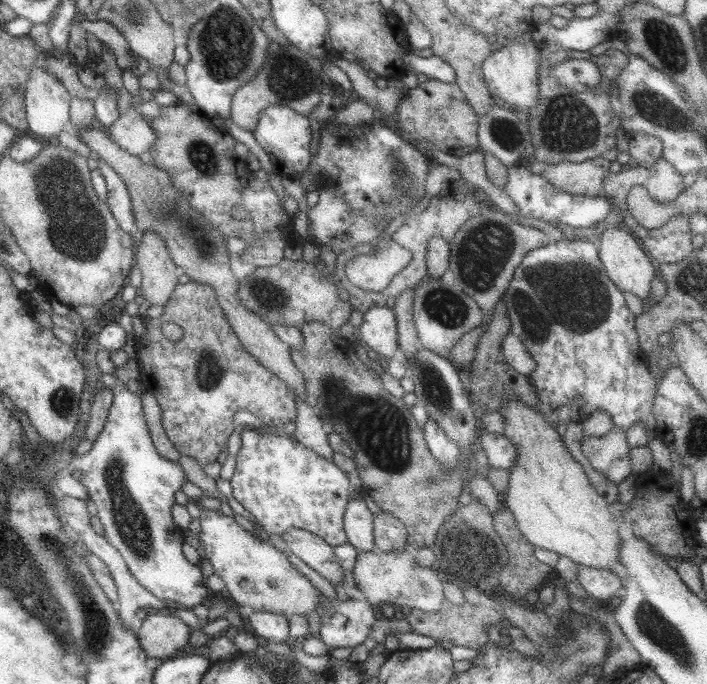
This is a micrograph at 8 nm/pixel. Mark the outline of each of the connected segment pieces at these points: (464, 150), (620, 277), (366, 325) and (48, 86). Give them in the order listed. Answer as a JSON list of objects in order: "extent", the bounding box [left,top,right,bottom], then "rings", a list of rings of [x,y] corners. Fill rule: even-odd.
[{"extent":[395,78,479,157],"rings":[[[428,78],[415,88],[404,91],[395,111],[395,118],[398,120],[397,124],[401,125],[401,130],[410,134],[413,145],[422,147],[434,156],[446,153],[459,157],[479,150],[478,116],[454,83],[443,83]],[[422,140],[426,140],[426,143],[421,144]]]},{"extent":[597,225,657,304],"rings":[[[623,225],[605,229],[599,236],[597,249],[606,275],[616,288],[621,292],[631,292],[646,304],[649,303],[651,299],[649,282],[653,276],[657,275],[657,270],[655,263],[639,248],[639,244],[635,242],[631,233]]]},{"extent":[359,306,398,361],"rings":[[[373,306],[363,312],[359,335],[364,346],[376,352],[382,361],[391,358],[398,346],[394,310],[385,306]]]},{"extent":[24,68,71,143],"rings":[[[31,68],[24,88],[24,110],[26,116],[26,132],[39,138],[44,143],[48,138],[57,138],[59,132],[68,129],[69,107],[71,97],[62,86],[60,80],[50,76],[39,68]]]}]

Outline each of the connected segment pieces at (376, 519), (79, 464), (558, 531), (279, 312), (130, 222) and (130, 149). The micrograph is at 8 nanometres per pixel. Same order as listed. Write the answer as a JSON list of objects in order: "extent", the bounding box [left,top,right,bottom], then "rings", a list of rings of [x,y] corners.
[{"extent":[373,514,407,552],"rings":[[[391,514],[373,515],[373,542],[378,552],[399,552],[406,548],[407,534],[404,525]]]},{"extent":[65,380,212,611],"rings":[[[117,380],[111,390],[112,403],[103,429],[92,442],[89,451],[81,455],[66,456],[65,472],[87,489],[88,499],[95,505],[96,516],[103,526],[103,537],[117,549],[135,581],[160,601],[172,600],[186,609],[199,611],[203,598],[212,596],[212,593],[205,584],[205,577],[199,566],[185,560],[181,545],[186,532],[172,522],[170,514],[173,504],[176,504],[174,494],[182,488],[185,473],[179,463],[163,458],[155,450],[138,394],[130,392],[125,384]]]},{"extent":[500,397,621,572],"rings":[[[509,397],[500,410],[505,420],[502,435],[509,438],[517,450],[513,466],[509,469],[508,490],[501,495],[501,500],[514,517],[521,535],[534,547],[552,551],[558,557],[569,558],[578,566],[611,572],[611,565],[620,564],[618,548],[621,540],[608,503],[590,486],[583,467],[569,454],[559,433],[531,405]]]},{"extent":[236,257,352,335],"rings":[[[283,257],[281,262],[278,262],[275,266],[257,267],[252,273],[249,273],[238,284],[236,300],[239,302],[239,305],[259,316],[268,325],[273,322],[273,324],[294,326],[299,329],[299,326],[303,326],[305,322],[321,322],[321,324],[331,326],[339,335],[338,329],[349,320],[352,306],[349,301],[339,299],[337,287],[336,283],[323,277],[313,263],[307,263],[303,259],[291,260]]]},{"extent":[97,159,137,236],"rings":[[[102,159],[98,161],[97,165],[97,169],[106,182],[107,196],[105,196],[105,202],[112,217],[123,232],[137,236],[137,226],[135,226],[132,204],[125,183],[111,166],[108,166]]]},{"extent":[106,105,156,156],"rings":[[[133,105],[119,115],[106,131],[119,149],[134,156],[150,151],[156,137],[149,121]]]}]

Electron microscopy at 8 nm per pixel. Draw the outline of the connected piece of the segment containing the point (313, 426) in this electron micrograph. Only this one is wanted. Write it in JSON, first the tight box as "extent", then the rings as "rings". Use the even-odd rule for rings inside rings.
{"extent":[290,396,334,459],"rings":[[[295,396],[295,409],[297,412],[293,421],[296,427],[290,436],[321,458],[331,459],[334,452],[327,443],[328,428],[323,420],[315,414],[311,405],[299,400],[297,396]]]}

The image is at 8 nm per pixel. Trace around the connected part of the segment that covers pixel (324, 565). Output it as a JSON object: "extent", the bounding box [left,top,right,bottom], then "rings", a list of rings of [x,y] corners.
{"extent":[280,529,343,585],"rings":[[[289,529],[280,535],[289,551],[305,565],[320,574],[331,585],[343,584],[343,572],[335,559],[333,547],[315,534],[301,529]]]}

